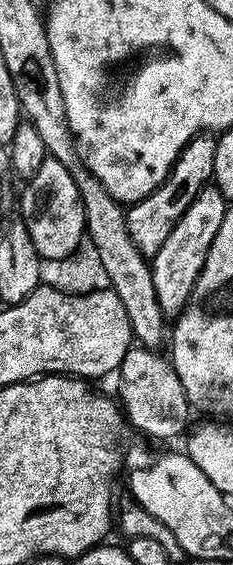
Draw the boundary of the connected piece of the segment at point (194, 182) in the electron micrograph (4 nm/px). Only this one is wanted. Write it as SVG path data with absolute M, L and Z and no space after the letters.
M216 135L196 136L181 151L175 166L169 171L169 177L147 198L125 208L127 234L131 234L131 242L135 242L135 246L146 258L152 258L155 254L159 254L159 246L163 246L163 242L167 242L167 237L171 234L171 230L175 230L179 218L183 218L183 214L187 214L187 206L191 206L191 202L195 202L197 195L212 181L215 170L216 145Z

